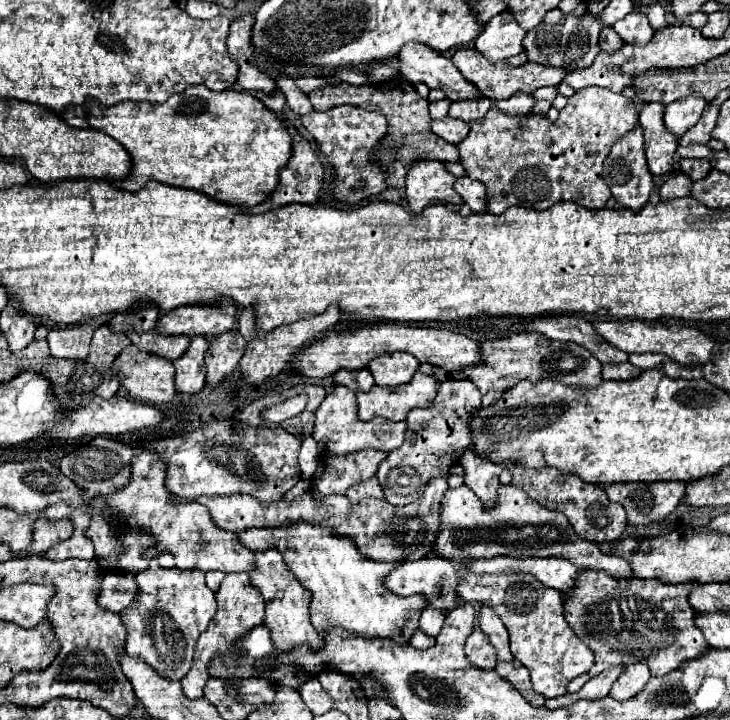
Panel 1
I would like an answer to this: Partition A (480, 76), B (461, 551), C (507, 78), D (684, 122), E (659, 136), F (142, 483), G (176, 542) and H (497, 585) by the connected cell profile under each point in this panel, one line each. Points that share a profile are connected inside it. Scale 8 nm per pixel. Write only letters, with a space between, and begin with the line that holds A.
A C
B
D
E
F G
H

